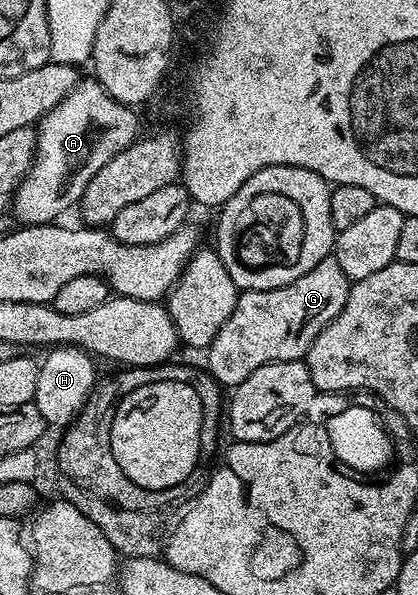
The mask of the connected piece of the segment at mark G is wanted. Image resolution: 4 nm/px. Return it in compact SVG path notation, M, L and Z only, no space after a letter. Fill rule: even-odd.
M333 258L317 262L309 274L301 274L297 282L264 292L240 291L233 314L217 330L210 348L206 349L206 371L221 386L234 386L245 382L253 370L266 364L280 364L290 360L303 360L309 346L321 330L345 306L349 281L345 270Z

